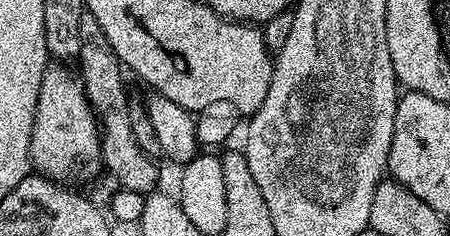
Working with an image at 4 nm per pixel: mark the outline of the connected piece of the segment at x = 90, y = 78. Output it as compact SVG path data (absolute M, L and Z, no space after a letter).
M84 26L77 66L87 100L93 109L95 120L99 123L99 153L102 166L119 182L117 184L120 188L144 196L150 195L160 186L159 171L155 168L157 163L146 155L141 145L137 145L137 137L133 137L133 128L129 126L129 96L123 88L125 68L99 27Z

